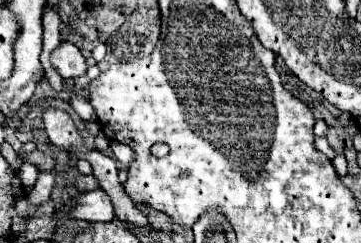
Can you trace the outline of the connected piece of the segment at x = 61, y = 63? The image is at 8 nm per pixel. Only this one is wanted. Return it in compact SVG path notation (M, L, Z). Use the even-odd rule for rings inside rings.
M65 43L51 53L51 63L63 79L75 79L87 73L87 63L81 51L73 43Z

